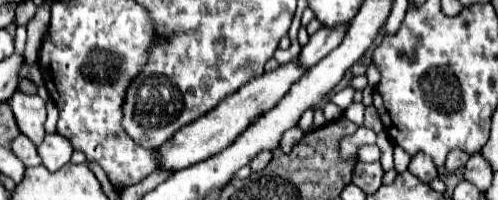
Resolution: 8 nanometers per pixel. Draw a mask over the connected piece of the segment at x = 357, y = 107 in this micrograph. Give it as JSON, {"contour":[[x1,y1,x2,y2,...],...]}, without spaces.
{"contour":[[353,102,347,110,345,110,345,116,355,122,358,127,363,128,363,112,365,112,365,106,361,102]]}

